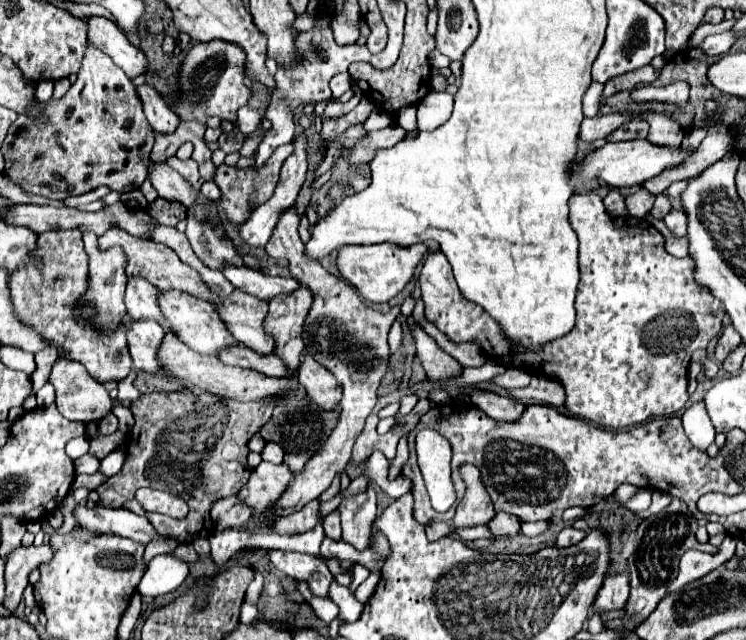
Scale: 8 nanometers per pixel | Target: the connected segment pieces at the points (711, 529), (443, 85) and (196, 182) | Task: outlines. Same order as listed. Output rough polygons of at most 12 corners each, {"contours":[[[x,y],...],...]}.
{"contours":[[[706,523],[710,543],[720,545],[724,541],[724,527],[720,523]],[[437,69],[431,70],[431,87],[455,95],[458,86],[448,84]],[[168,157],[176,169],[196,191],[202,186],[198,163],[194,159]]]}

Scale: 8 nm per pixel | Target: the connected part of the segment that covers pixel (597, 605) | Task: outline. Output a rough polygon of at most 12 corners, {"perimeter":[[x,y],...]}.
{"perimeter":[[628,575],[604,579],[594,613],[624,609],[630,591]]}

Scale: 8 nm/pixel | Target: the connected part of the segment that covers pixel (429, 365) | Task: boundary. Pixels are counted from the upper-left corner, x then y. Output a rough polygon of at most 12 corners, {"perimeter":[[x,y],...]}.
{"perimeter":[[412,319],[416,355],[430,379],[448,379],[462,371],[454,357]]}

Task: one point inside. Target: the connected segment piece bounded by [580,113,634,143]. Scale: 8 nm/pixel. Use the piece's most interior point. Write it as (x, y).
(595, 128)

